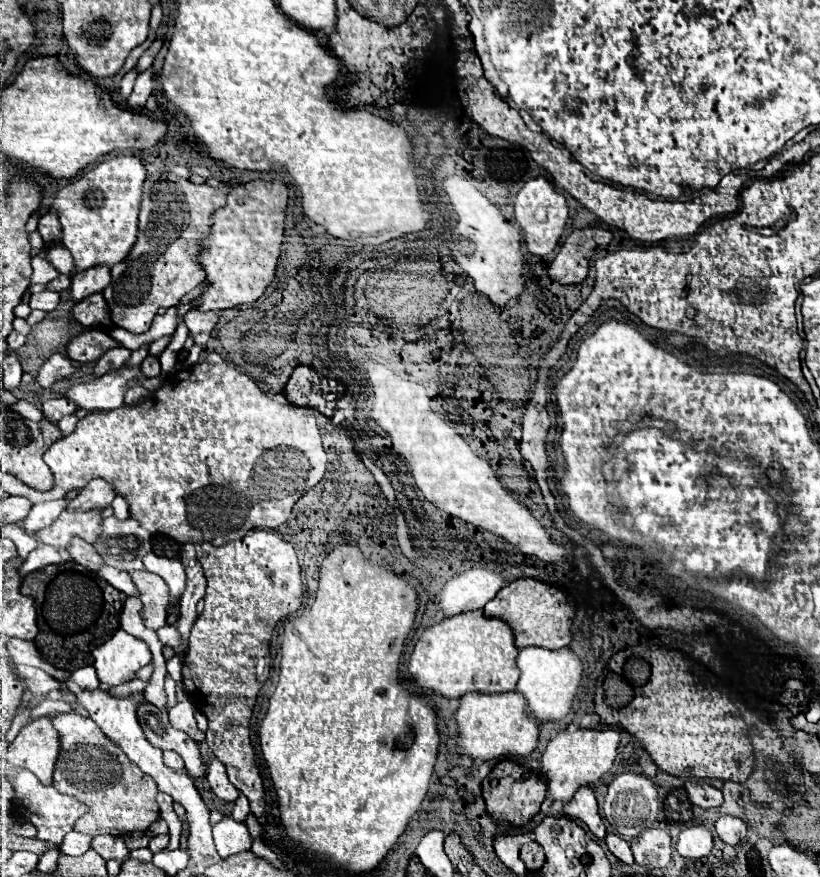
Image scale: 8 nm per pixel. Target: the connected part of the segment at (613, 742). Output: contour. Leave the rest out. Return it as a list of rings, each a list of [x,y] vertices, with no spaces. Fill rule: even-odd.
[[[577,728],[577,730],[559,732],[549,742],[547,750],[541,756],[541,774],[547,782],[547,796],[551,796],[553,800],[569,802],[581,786],[589,786],[597,782],[605,772],[611,770],[617,756],[619,742],[621,742],[619,730]]]

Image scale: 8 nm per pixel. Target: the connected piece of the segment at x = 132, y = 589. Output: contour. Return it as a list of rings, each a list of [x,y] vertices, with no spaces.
[[[105,566],[101,568],[101,572],[97,572],[101,578],[105,578],[109,584],[113,584],[117,590],[125,592],[127,596],[139,596],[137,592],[137,586],[133,584],[129,572],[121,572],[121,570],[115,570],[111,566]]]

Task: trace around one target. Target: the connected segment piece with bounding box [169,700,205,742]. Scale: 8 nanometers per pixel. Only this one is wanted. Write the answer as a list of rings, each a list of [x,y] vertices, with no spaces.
[[[185,700],[185,702],[179,702],[177,706],[173,706],[169,710],[169,720],[171,720],[173,728],[183,730],[191,740],[203,742],[205,740],[205,732],[201,732],[197,728],[195,718],[193,718],[193,712],[195,712],[195,706],[189,700]]]

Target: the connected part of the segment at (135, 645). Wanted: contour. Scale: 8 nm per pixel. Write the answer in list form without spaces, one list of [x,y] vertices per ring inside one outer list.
[[[121,628],[93,652],[93,658],[99,680],[105,684],[119,684],[133,680],[137,670],[151,662],[151,652],[143,640]]]

